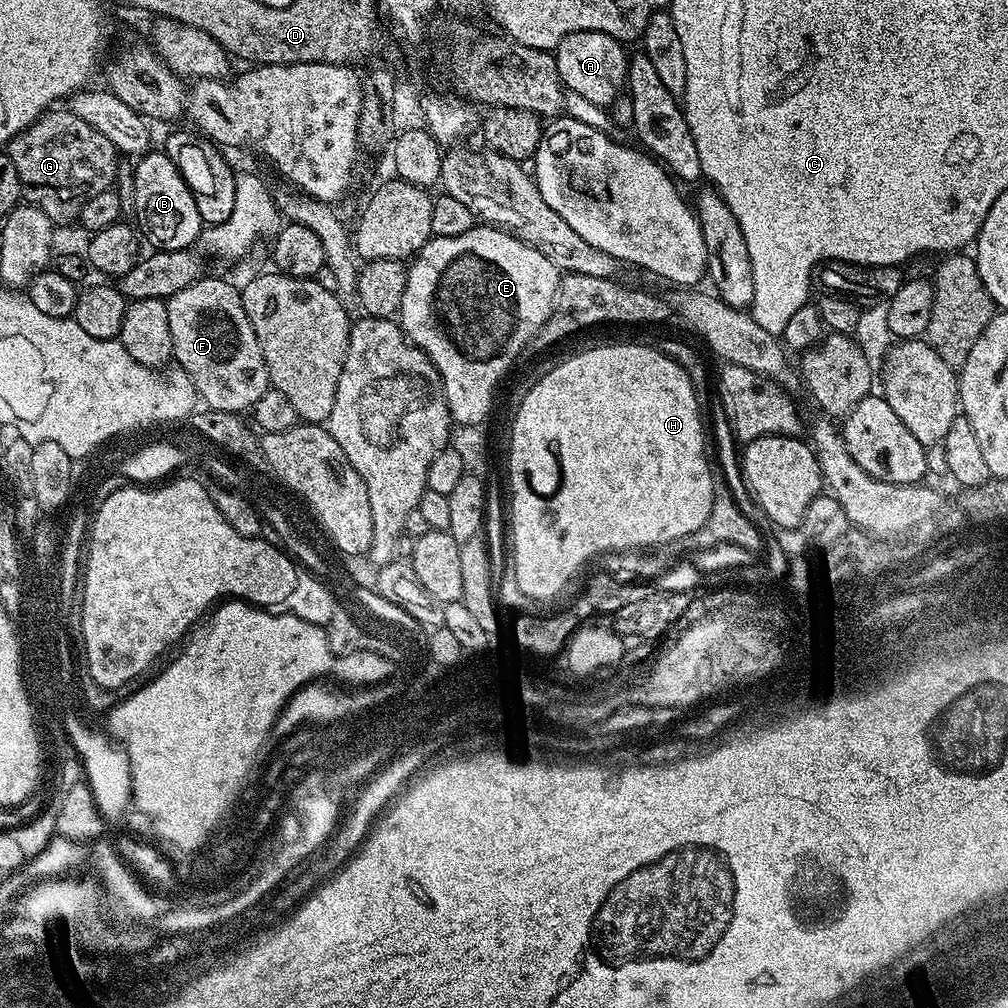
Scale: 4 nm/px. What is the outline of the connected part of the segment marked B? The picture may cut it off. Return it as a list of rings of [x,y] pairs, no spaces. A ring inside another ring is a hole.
[[[149,150],[135,161],[133,170],[135,215],[140,216],[138,228],[153,245],[162,251],[191,249],[199,241],[202,221],[194,194],[186,186],[178,166],[163,150]]]

